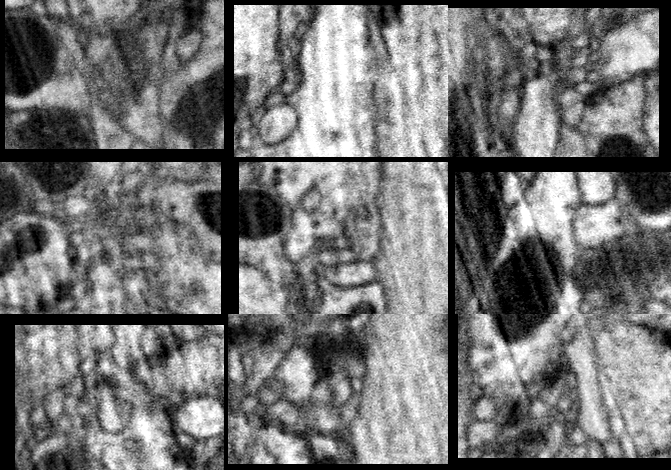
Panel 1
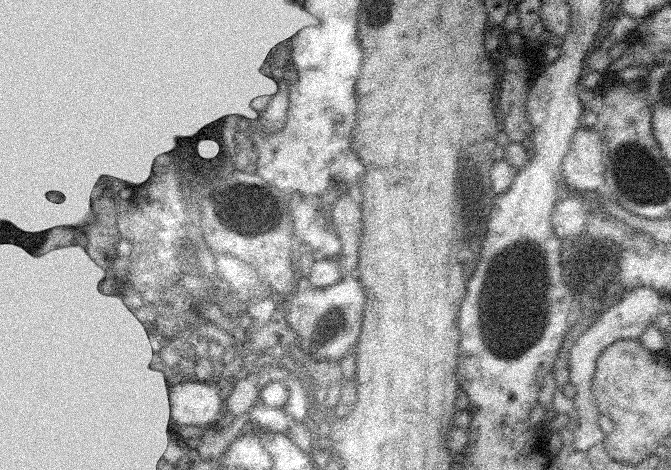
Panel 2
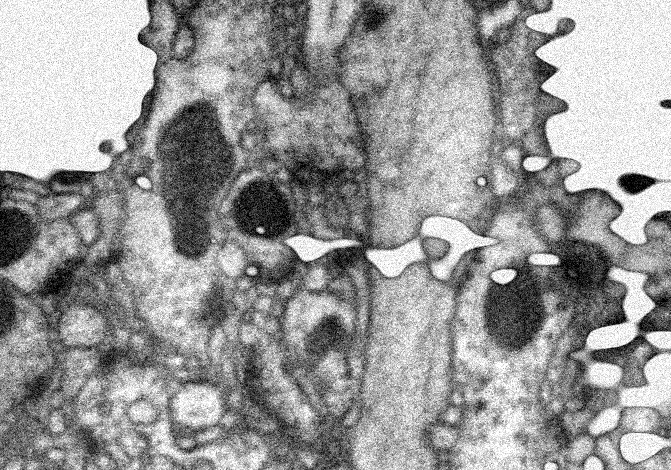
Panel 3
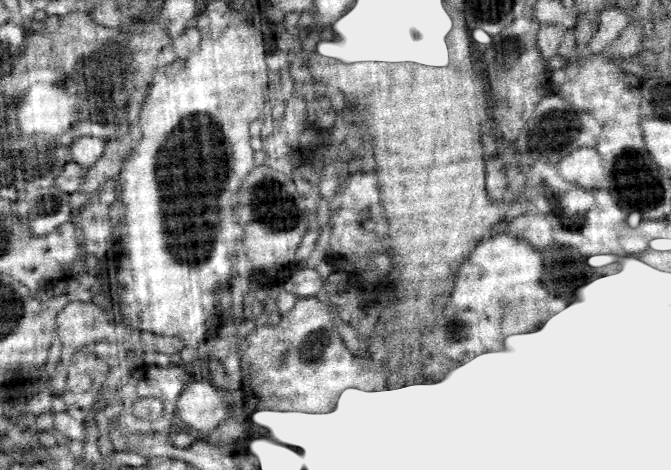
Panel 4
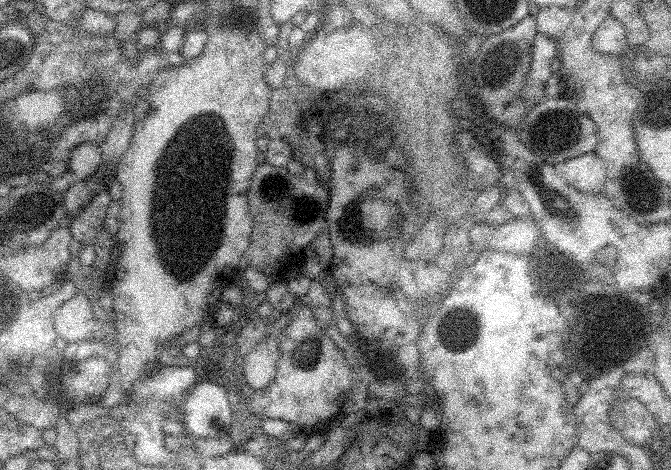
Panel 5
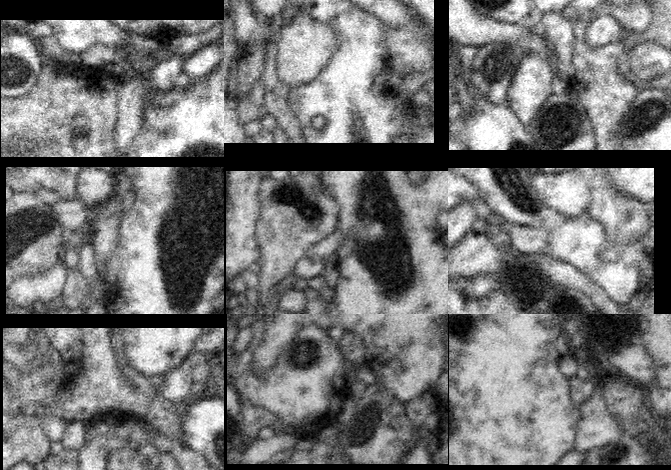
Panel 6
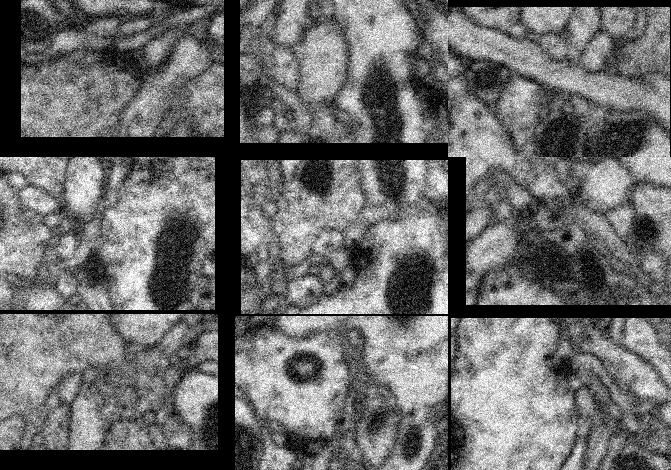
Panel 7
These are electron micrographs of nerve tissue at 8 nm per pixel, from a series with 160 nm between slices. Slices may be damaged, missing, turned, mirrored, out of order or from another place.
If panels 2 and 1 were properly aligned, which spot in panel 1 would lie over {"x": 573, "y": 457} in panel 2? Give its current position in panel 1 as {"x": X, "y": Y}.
{"x": 583, "y": 444}

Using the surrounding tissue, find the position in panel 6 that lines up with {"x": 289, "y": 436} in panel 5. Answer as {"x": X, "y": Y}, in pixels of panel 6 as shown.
{"x": 292, "y": 430}

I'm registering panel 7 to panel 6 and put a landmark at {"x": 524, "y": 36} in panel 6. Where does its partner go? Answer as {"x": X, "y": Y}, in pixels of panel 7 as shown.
{"x": 521, "y": 49}

